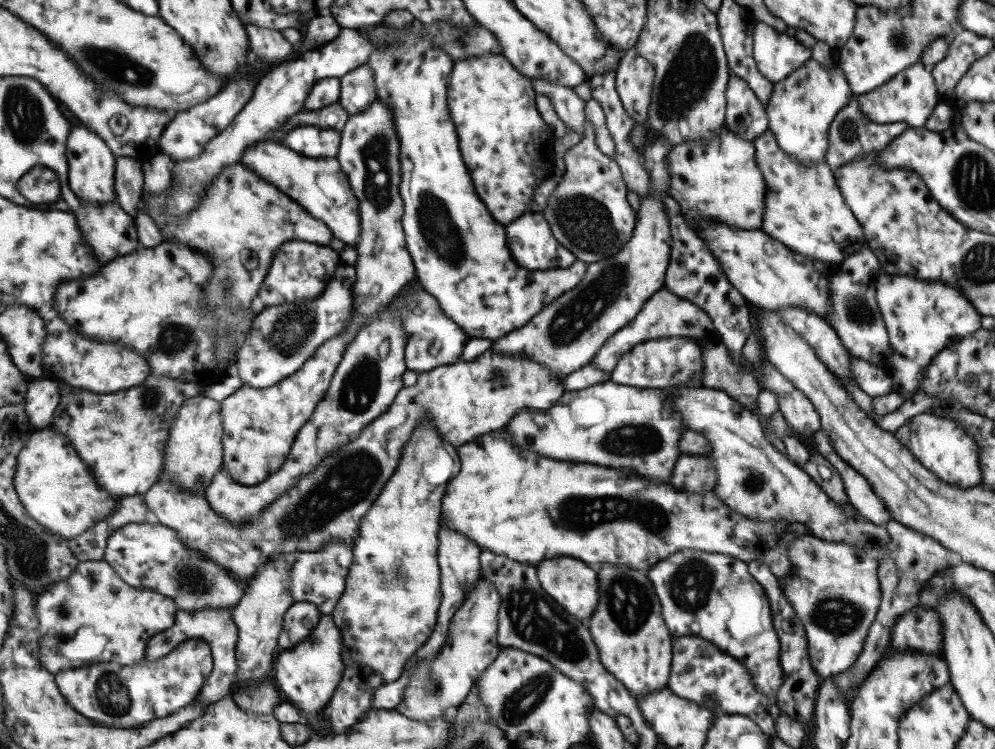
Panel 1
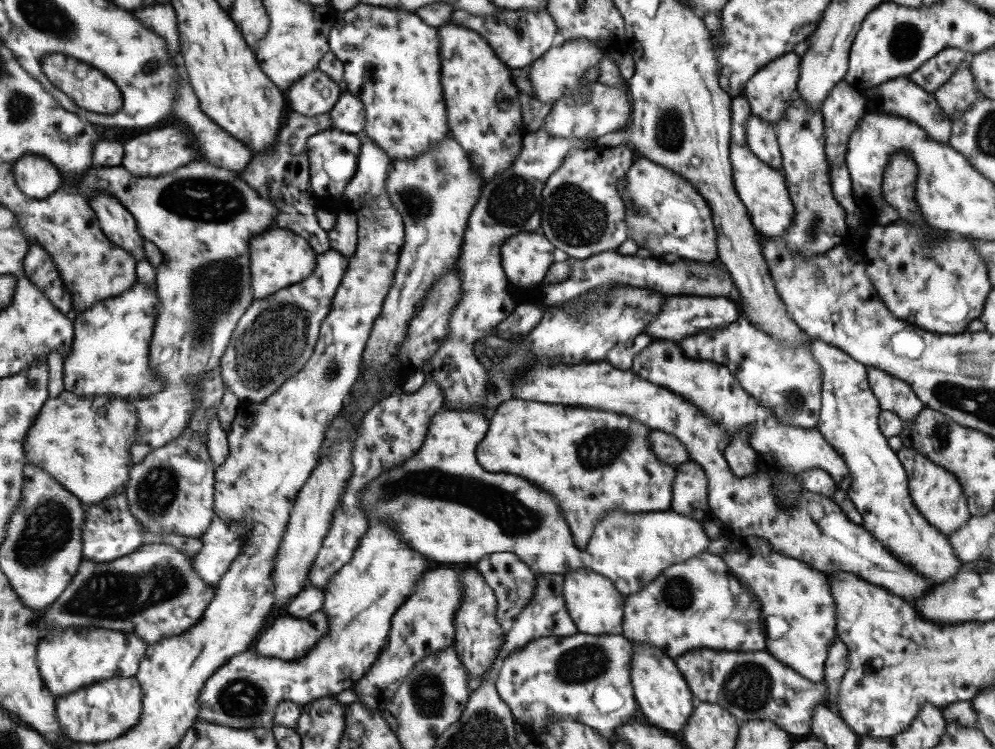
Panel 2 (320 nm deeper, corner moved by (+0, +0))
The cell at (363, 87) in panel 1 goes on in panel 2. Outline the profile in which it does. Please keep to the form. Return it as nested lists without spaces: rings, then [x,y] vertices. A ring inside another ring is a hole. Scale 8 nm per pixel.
[[[346,89],[341,91],[337,102],[328,110],[333,129],[349,134],[360,134],[364,128],[364,108],[359,98]]]

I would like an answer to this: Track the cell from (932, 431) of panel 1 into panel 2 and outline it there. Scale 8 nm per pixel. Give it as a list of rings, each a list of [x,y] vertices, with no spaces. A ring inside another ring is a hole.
[[[902,446],[895,454],[905,471],[909,496],[921,517],[946,536],[965,525],[965,522],[971,517],[966,498],[955,476],[943,466],[937,466],[936,463],[919,454],[913,447]]]

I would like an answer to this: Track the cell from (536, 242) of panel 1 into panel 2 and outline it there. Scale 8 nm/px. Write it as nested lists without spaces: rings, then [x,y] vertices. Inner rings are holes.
[[[540,231],[521,232],[505,240],[500,264],[508,283],[528,290],[539,285],[553,262],[554,249]]]

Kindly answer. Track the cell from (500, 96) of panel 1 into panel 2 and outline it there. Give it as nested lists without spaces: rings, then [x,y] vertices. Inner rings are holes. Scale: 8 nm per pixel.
[[[449,22],[436,27],[440,44],[440,83],[451,136],[469,152],[470,164],[477,167],[484,182],[491,181],[515,160],[522,138],[529,132],[523,124],[519,98],[521,92],[493,49],[479,34]]]

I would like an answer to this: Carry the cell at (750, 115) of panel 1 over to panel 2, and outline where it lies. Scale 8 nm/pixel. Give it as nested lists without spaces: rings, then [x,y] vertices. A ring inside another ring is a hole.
[[[750,114],[750,117],[744,122],[744,134],[749,150],[761,162],[783,173],[774,126]]]

